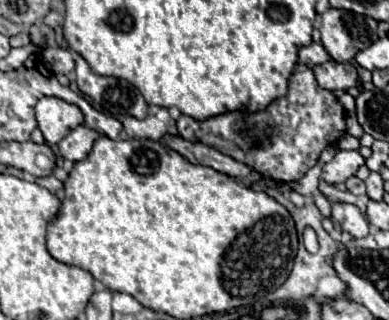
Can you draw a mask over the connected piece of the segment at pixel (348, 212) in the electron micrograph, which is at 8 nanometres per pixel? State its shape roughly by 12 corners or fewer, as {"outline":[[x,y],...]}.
{"outline":[[333,204],[333,220],[353,238],[369,234],[367,218],[353,204]]}

